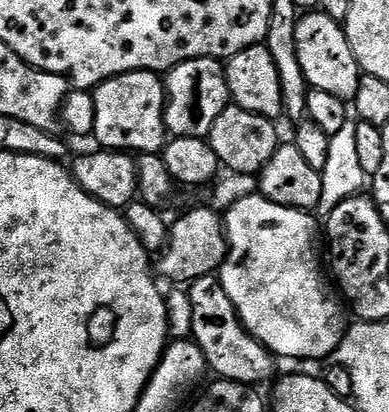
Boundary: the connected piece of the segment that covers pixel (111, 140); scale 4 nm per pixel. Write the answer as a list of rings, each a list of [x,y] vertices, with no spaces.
[[[129,72],[106,80],[93,89],[96,102],[96,126],[93,139],[99,140],[106,150],[117,150],[131,154],[158,154],[165,148],[168,139],[166,130],[166,85],[157,72]]]

